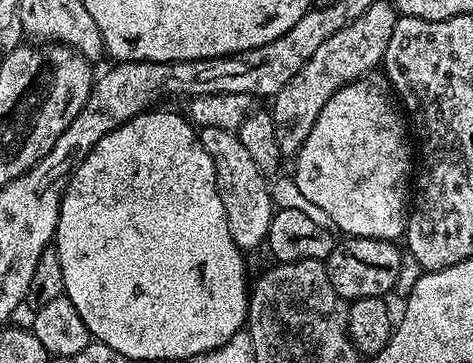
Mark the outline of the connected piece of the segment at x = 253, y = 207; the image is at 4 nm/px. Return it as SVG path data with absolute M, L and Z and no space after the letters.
M210 126L199 129L198 135L206 154L210 154L214 162L216 185L222 198L222 210L226 214L230 236L241 250L256 248L259 244L261 247L268 239L274 211L269 181L258 170L258 166L254 166L250 153L246 151L246 146L242 146L239 135L233 129Z

